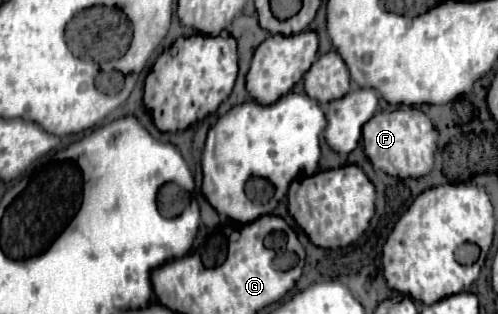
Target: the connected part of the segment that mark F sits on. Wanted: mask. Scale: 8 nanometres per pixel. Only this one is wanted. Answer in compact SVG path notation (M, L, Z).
M399 108L393 112L377 112L363 126L363 148L375 170L399 178L419 178L431 172L437 132L433 122L415 108Z

